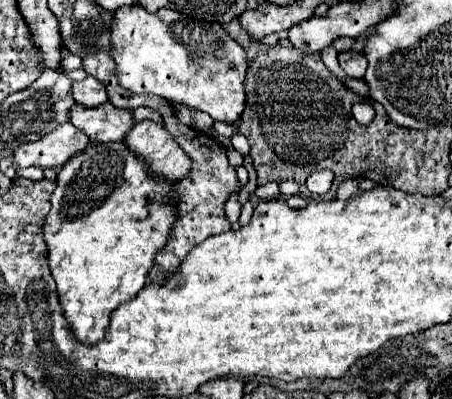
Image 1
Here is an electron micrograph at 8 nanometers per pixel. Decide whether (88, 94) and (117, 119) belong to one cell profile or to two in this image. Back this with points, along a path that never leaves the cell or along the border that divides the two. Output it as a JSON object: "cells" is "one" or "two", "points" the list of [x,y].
{"cells":"two","points":[[76,103],[87,108],[92,108],[95,106],[101,106],[101,104],[104,104],[108,101]]}

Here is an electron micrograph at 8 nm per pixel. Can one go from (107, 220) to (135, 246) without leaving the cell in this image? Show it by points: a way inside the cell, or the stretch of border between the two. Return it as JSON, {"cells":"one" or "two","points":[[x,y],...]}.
{"cells":"one","points":[[125,236]]}

